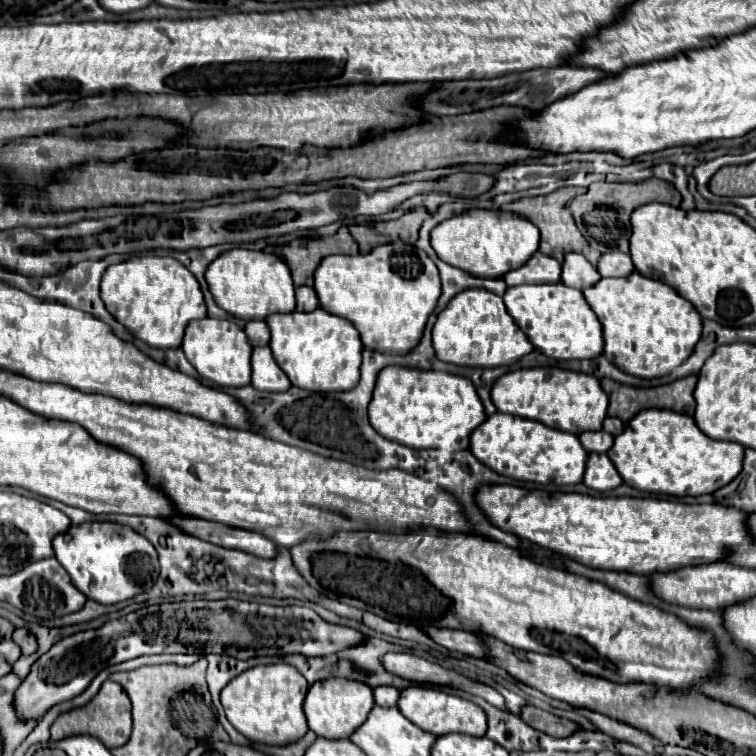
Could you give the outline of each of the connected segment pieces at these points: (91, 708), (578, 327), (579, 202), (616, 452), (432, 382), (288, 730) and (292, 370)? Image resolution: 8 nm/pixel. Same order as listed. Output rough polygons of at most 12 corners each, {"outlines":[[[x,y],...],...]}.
{"outlines":[[[105,681],[83,707],[61,713],[51,741],[97,737],[107,749],[131,735],[131,701]],[[517,285],[503,295],[543,355],[595,359],[603,329],[579,289]],[[667,181],[593,183],[569,207],[587,243],[629,253],[631,213],[679,207]],[[643,409],[607,457],[629,487],[715,493],[743,445],[695,419]],[[393,365],[369,421],[407,447],[461,451],[485,421],[465,377]],[[257,665],[223,689],[229,723],[269,745],[301,739],[307,679]],[[321,307],[273,313],[269,347],[293,385],[357,385],[363,343]]]}

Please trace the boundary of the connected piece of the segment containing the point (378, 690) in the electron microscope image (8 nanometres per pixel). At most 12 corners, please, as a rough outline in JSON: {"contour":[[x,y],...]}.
{"contour":[[393,685],[373,689],[375,703],[381,707],[395,707],[399,689]]}

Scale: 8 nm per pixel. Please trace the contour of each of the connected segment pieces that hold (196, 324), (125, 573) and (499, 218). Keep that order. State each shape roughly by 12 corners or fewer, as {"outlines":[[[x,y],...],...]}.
{"outlines":[[[227,319],[185,329],[187,361],[221,387],[251,381],[253,347]],[[85,523],[53,539],[73,585],[101,605],[149,591],[155,547]],[[491,209],[431,231],[445,263],[503,277],[539,249],[529,219]]]}

